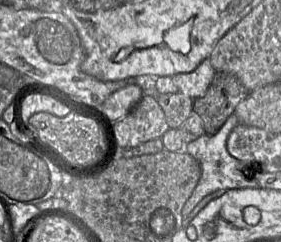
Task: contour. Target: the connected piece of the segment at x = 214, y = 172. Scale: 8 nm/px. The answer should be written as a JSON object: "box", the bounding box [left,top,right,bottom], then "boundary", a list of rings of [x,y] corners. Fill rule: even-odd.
{"box":[182,113,260,218],"boundary":[[[233,113],[230,115],[219,131],[213,135],[204,133],[197,139],[187,143],[184,150],[197,159],[201,166],[200,179],[189,199],[182,208],[182,217],[186,218],[194,207],[205,196],[217,191],[239,188],[260,188],[258,182],[253,179],[251,171],[241,171],[240,160],[230,155],[226,148],[226,142],[232,129],[239,124],[238,118]]]}

